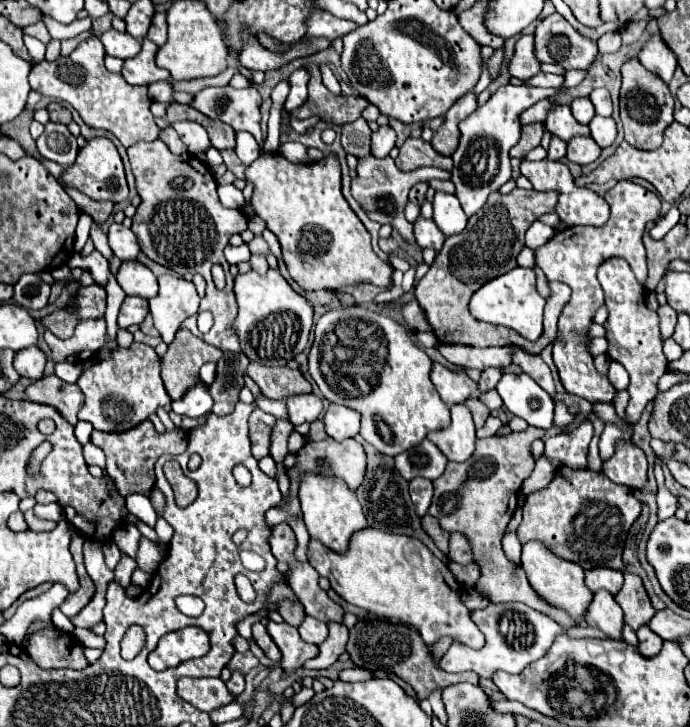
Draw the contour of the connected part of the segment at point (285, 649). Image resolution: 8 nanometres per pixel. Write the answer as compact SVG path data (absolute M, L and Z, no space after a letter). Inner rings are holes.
M267 627L271 639L275 641L275 645L279 647L279 651L283 653L281 665L285 673L293 673L297 667L301 667L307 659L315 657L317 645L309 645L299 637L283 637L283 633L271 633L271 627Z

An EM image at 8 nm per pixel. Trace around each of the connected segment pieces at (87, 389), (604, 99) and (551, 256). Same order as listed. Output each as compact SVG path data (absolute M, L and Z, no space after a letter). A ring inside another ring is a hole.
M131 343L131 347L123 349L119 347L109 359L97 361L95 365L91 365L87 371L83 371L83 375L77 379L79 389L85 395L85 403L83 409L79 411L79 421L87 421L93 425L93 429L97 431L105 431L105 433L121 433L121 431L129 431L133 427L137 427L139 423L143 423L151 413L157 411L157 407L165 407L171 403L163 381L161 381L161 367L159 367L159 357L155 353L153 347L145 345L145 343Z
M593 89L591 95L589 95L591 103L595 105L595 113L597 115L603 115L603 117L611 117L611 97L609 97L609 91L607 89Z
M619 181L603 195L603 199L611 210L609 221L605 225L567 227L563 231L557 231L549 243L535 249L535 263L543 269L547 279L557 279L571 287L571 301L565 305L559 317L559 337L553 343L553 361L567 393L583 397L591 403L613 403L615 399L615 387L605 375L595 369L593 359L587 351L587 329L591 325L593 313L603 305L603 289L597 281L597 267L609 257L623 257L643 285L647 279L647 263L641 235L649 221L659 219L661 211L659 197L631 181Z

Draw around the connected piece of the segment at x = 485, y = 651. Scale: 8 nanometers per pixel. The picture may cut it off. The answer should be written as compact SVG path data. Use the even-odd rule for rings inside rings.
M499 603L499 605L487 605L485 609L479 609L471 615L473 623L481 629L485 635L485 647L475 650L467 645L461 645L454 640L448 651L440 660L440 667L449 673L475 671L479 677L491 677L497 669L503 669L507 673L519 673L523 671L531 661L541 659L555 637L563 631L557 627L557 623L551 623L551 619L539 615L539 611L523 605L523 603ZM507 613L507 637L501 633L501 619Z

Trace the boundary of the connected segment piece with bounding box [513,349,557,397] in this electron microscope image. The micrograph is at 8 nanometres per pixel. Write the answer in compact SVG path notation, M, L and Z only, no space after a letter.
M515 349L513 353L513 363L519 365L523 369L523 373L527 373L531 379L535 379L535 383L539 387L543 387L551 397L557 393L555 385L553 385L553 377L549 367L545 365L545 361L539 355L531 355L523 349Z

